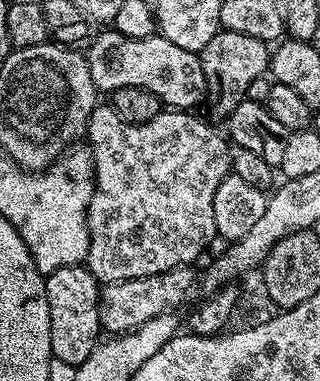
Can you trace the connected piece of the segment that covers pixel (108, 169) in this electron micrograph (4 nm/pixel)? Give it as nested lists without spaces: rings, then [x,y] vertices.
[[[109,103],[95,104],[92,115],[90,116],[90,122],[86,124],[88,148],[94,154],[94,194],[88,207],[90,250],[88,251],[84,264],[86,268],[92,271],[92,275],[102,285],[111,285],[117,281],[131,281],[132,279],[147,277],[148,275],[160,275],[173,269],[179,269],[182,265],[193,266],[195,264],[194,260],[200,255],[202,257],[207,252],[209,240],[215,234],[212,199],[216,199],[216,187],[220,187],[220,183],[225,177],[231,176],[231,146],[223,134],[222,138],[209,125],[209,123],[211,124],[209,120],[206,120],[207,122],[201,121],[200,118],[194,116],[198,115],[190,111],[163,111],[156,115],[156,119],[152,119],[148,123],[133,125],[124,119],[120,119],[120,115],[116,115],[116,111]]]

